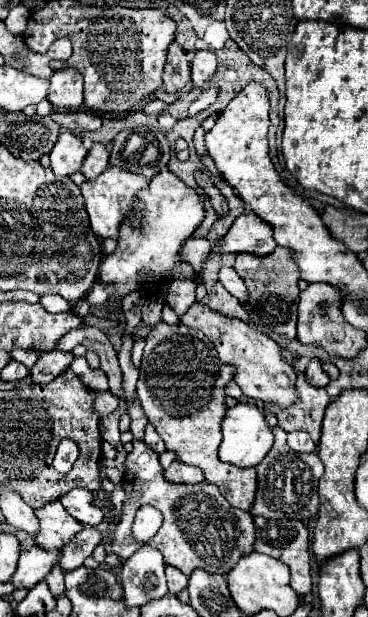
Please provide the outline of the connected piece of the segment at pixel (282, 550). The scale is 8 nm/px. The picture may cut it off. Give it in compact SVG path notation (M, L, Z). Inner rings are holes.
M269 519L265 527L257 527L253 547L259 553L277 557L291 569L291 587L297 595L311 591L309 531L301 521L277 523Z

